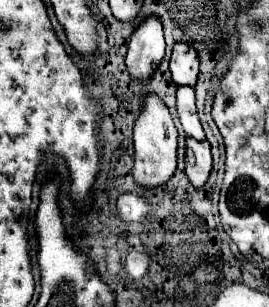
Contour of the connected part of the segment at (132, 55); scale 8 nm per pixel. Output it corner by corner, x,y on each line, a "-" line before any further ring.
147,16
131,34
125,64
135,80
147,80
165,54
163,26
157,16

